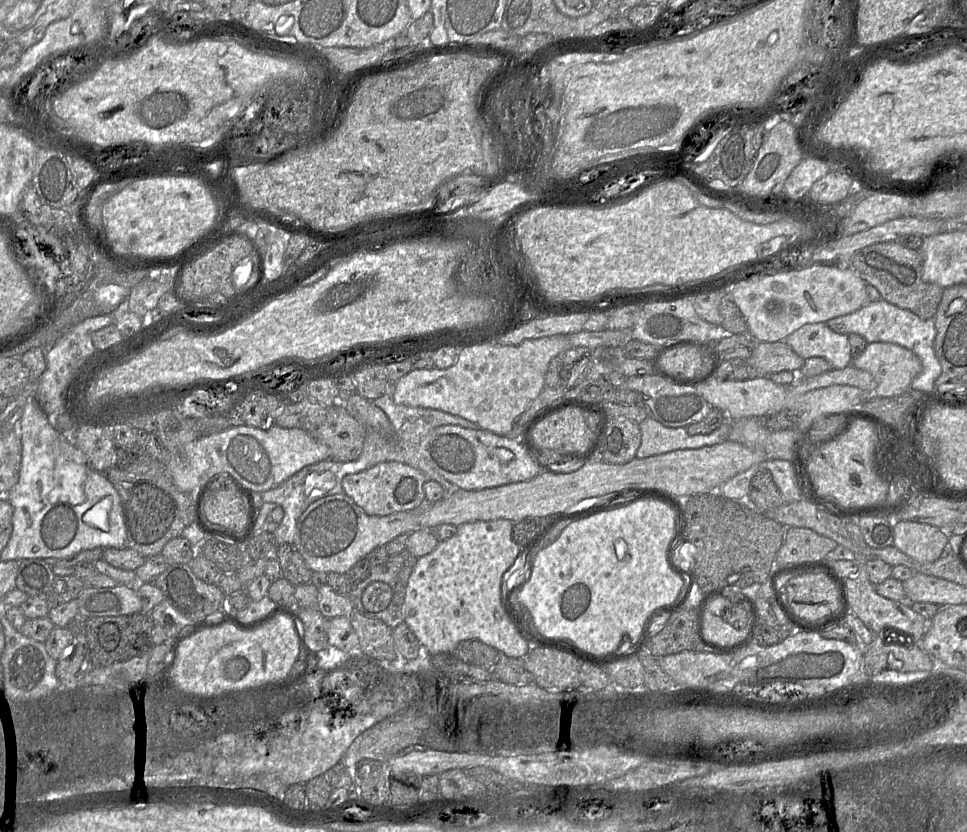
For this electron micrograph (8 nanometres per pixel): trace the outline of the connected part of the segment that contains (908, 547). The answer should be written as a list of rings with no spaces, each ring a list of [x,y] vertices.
[[[900,521],[894,526],[893,546],[920,563],[936,561],[947,549],[949,535],[930,524]]]

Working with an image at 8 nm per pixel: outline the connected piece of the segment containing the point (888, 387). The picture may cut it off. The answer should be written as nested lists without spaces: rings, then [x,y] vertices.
[[[884,342],[868,343],[857,358],[852,358],[850,365],[869,372],[876,381],[873,394],[866,394],[866,398],[893,397],[904,393],[923,369],[921,360],[914,352]]]

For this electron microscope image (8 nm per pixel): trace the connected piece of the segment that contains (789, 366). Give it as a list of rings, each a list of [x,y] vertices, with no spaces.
[[[785,341],[759,342],[746,360],[748,366],[765,376],[782,371],[799,372],[804,362]]]

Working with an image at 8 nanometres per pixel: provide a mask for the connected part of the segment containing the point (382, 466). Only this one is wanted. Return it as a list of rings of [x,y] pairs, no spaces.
[[[384,461],[359,473],[346,475],[342,479],[342,488],[367,514],[385,516],[419,506],[425,500],[423,485],[427,479],[421,470],[406,463]]]

